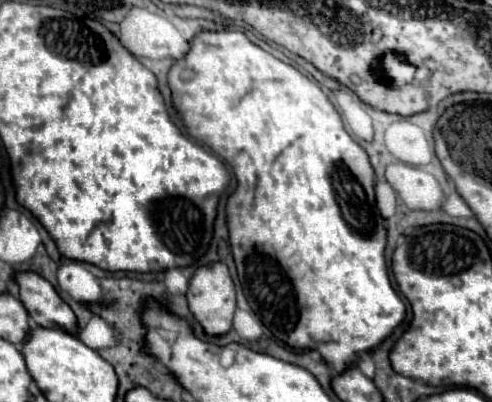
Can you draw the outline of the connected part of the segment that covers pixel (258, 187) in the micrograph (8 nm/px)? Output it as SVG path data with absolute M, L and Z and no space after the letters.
M205 30L205 32L197 34L189 44L189 52L171 66L171 70L167 74L167 84L171 88L171 104L177 110L187 134L191 138L195 138L197 142L209 146L219 158L223 158L227 164L231 164L231 168L235 172L237 186L227 198L225 212L227 212L227 226L229 226L229 242L231 242L233 260L237 266L243 294L245 294L251 310L257 316L261 316L261 322L273 332L273 336L283 340L287 346L293 346L299 350L319 350L323 360L327 364L331 364L335 368L335 372L343 372L345 368L357 364L357 354L369 352L371 348L375 348L406 317L406 305L397 292L391 288L391 282L387 276L387 266L385 266L385 258L383 258L385 224L383 224L383 216L379 214L379 210L375 206L375 178L373 178L373 168L369 164L367 152L347 134L339 112L335 110L335 106L329 102L329 98L317 86L315 80L307 78L291 64L285 64L279 58L271 56L269 52L265 52L263 48L253 44L239 30L219 30L219 32Z

